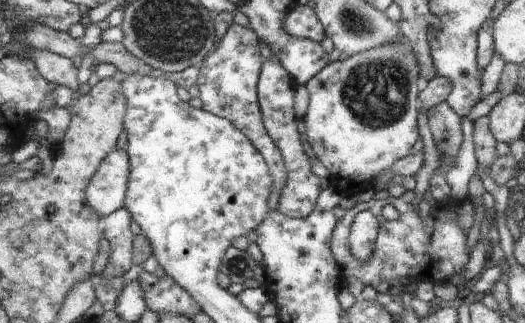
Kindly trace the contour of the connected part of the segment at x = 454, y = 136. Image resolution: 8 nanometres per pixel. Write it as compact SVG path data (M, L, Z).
M445 101L428 108L426 116L438 162L441 167L445 166L456 156L461 144L460 118Z

